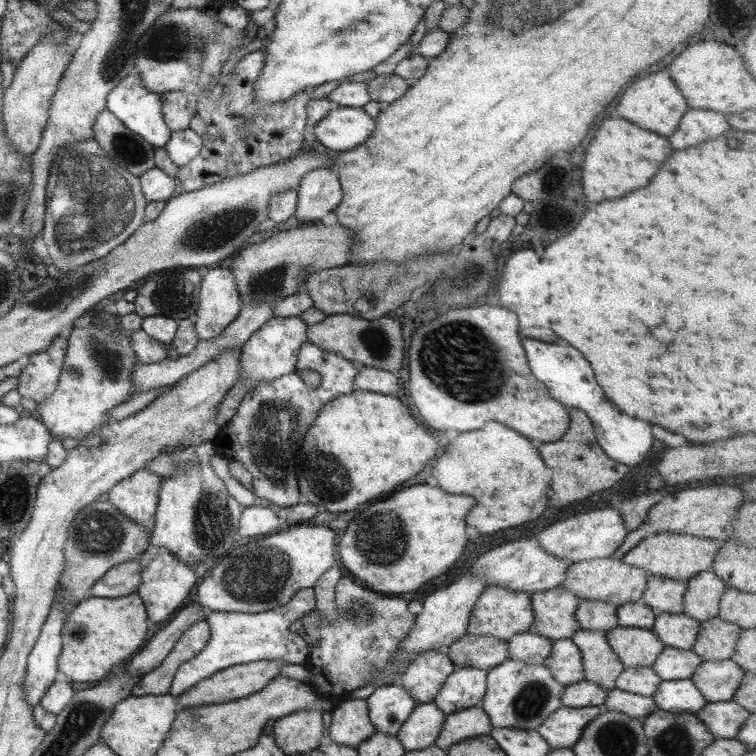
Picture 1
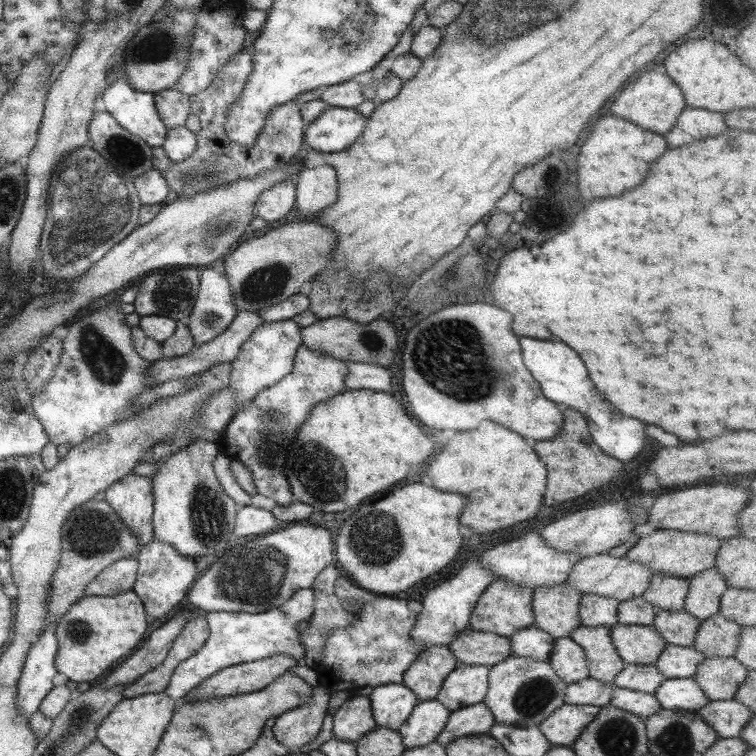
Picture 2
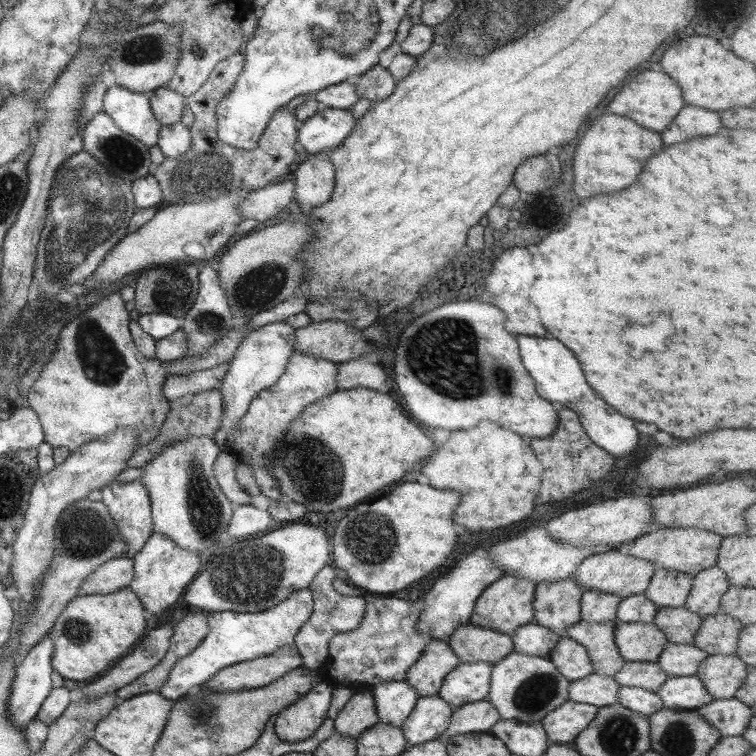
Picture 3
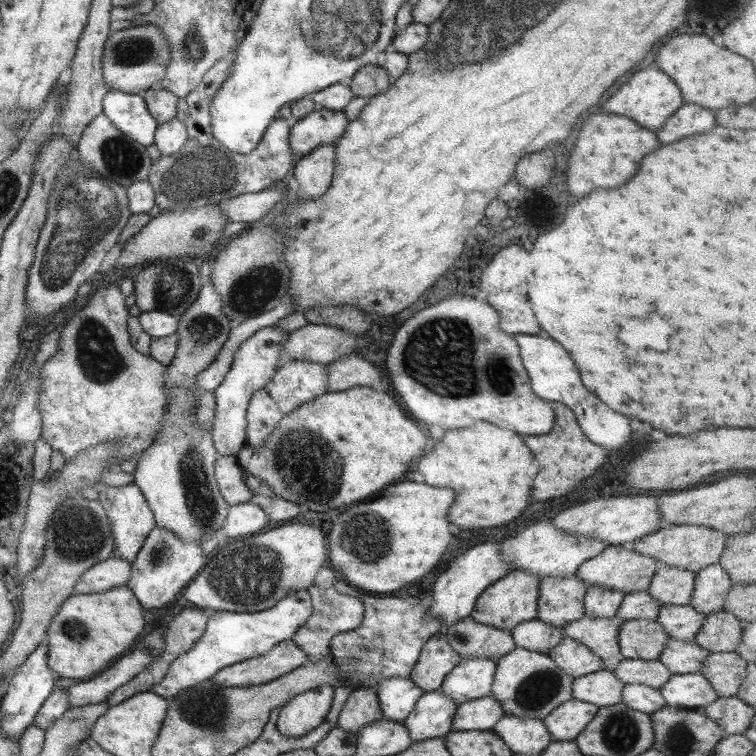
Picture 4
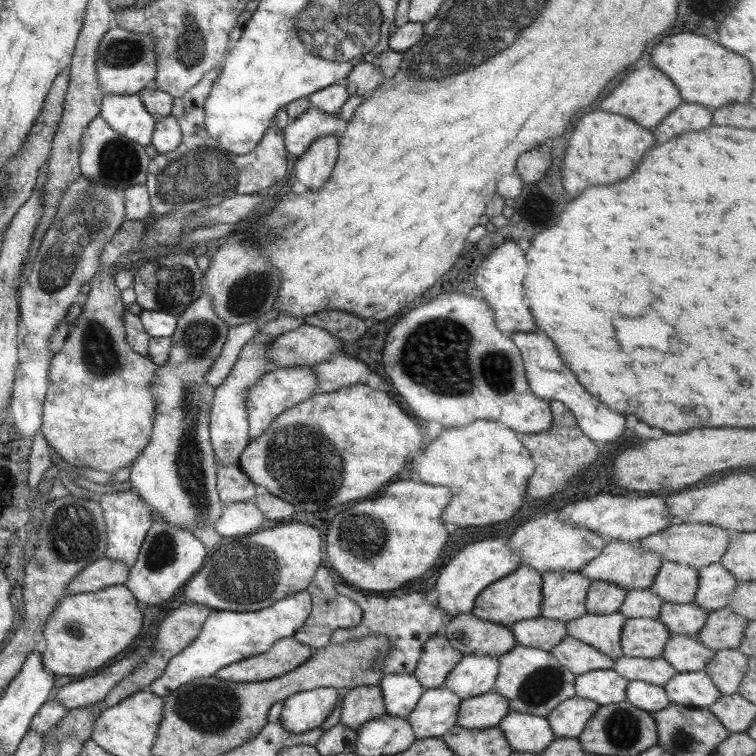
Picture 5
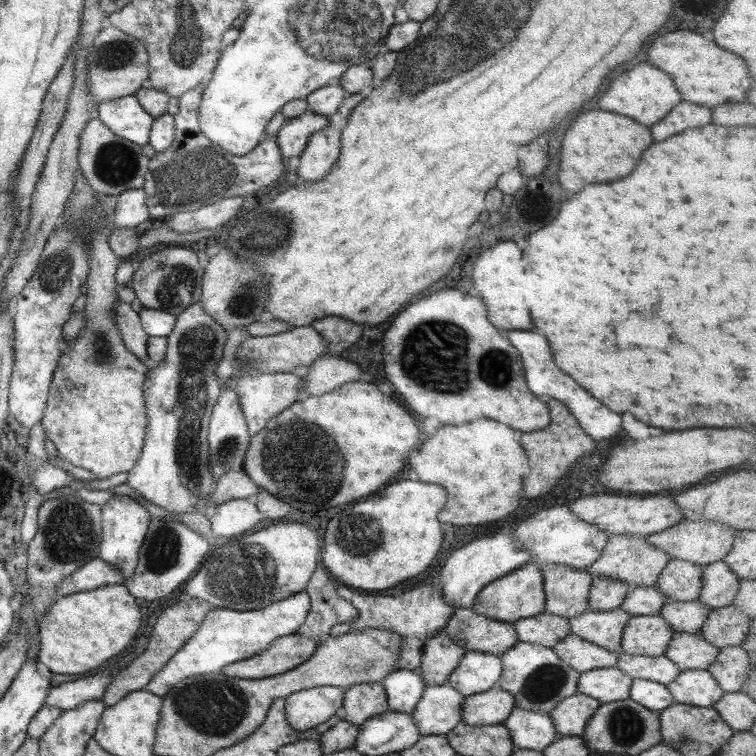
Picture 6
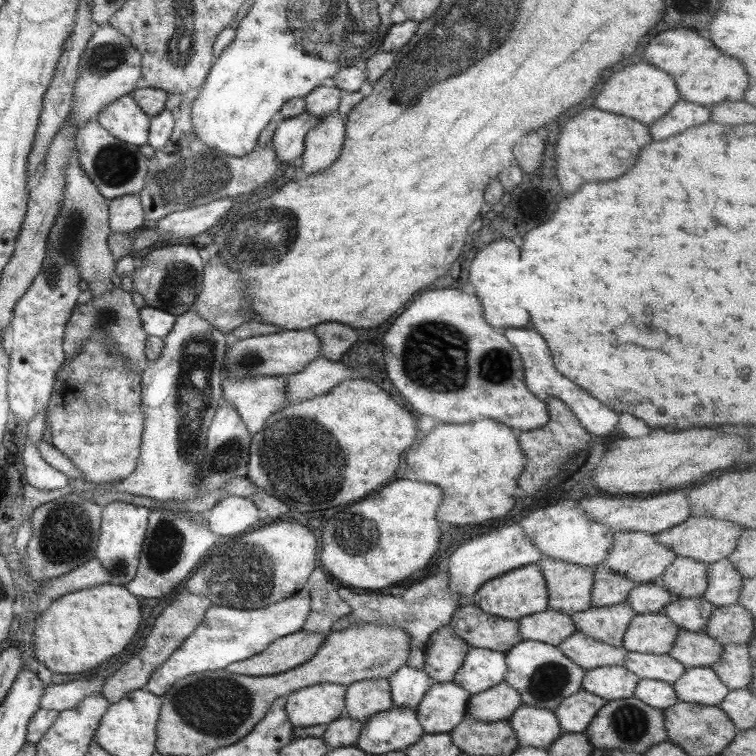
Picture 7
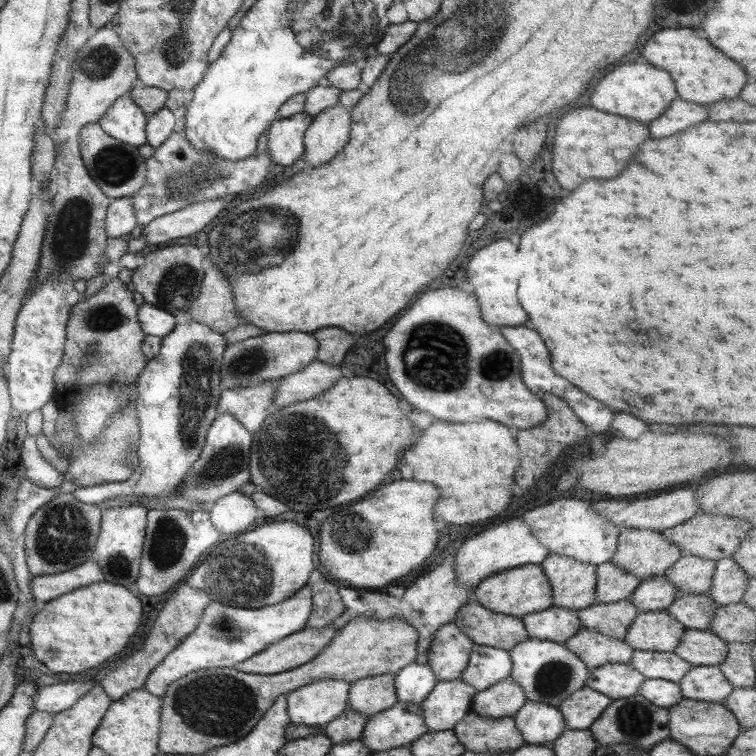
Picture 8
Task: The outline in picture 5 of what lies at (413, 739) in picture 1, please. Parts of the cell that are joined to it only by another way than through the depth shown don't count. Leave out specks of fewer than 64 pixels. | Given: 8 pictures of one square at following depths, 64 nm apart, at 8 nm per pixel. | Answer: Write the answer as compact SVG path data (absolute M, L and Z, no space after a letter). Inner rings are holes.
M445 687L424 689L406 717L414 737L440 737L456 724L461 700Z

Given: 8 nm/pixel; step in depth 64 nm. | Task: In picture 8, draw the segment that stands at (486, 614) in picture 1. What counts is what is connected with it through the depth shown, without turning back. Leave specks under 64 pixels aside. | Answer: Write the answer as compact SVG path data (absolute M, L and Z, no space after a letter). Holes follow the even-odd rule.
M523 565L484 578L471 592L472 600L483 608L520 618L524 614L536 613L552 606L551 589L548 578L540 565Z

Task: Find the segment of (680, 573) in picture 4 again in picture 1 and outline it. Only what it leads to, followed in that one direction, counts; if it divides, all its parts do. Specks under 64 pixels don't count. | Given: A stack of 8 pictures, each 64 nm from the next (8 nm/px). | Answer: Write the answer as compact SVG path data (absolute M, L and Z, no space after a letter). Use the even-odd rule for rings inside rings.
M649 575L641 599L655 616L663 612L679 614L683 610L685 587L685 582Z

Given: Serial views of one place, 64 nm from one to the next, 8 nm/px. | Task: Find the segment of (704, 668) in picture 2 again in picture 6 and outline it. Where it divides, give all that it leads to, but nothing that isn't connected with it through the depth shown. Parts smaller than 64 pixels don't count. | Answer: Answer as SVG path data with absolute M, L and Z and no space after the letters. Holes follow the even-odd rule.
M729 646L719 649L706 671L724 693L729 693L740 690L748 668L748 654L740 647Z

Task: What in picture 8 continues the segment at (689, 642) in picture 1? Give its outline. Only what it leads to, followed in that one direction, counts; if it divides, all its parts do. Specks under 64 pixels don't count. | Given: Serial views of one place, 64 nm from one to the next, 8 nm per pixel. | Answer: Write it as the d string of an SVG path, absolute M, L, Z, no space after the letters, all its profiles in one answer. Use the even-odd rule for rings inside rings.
M706 593L677 595L663 611L685 629L708 630L709 621L717 606Z

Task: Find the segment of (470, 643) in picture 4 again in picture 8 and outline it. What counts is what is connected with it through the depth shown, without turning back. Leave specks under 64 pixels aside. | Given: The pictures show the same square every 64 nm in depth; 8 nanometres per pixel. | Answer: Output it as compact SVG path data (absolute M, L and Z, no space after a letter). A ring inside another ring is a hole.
M472 599L457 609L453 623L471 643L479 646L509 652L527 639L520 618L491 612Z

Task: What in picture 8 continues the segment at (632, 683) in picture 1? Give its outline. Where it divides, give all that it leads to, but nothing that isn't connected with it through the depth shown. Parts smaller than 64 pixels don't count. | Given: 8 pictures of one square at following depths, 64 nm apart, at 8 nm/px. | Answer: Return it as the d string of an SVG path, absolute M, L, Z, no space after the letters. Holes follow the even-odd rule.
M633 650L627 662L645 679L663 679L679 682L691 668L684 660L672 653Z

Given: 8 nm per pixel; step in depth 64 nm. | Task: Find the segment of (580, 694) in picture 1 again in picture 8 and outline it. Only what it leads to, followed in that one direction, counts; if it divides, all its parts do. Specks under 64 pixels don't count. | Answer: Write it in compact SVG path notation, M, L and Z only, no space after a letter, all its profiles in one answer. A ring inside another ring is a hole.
M605 664L588 672L584 686L611 700L633 696L644 676L630 664Z

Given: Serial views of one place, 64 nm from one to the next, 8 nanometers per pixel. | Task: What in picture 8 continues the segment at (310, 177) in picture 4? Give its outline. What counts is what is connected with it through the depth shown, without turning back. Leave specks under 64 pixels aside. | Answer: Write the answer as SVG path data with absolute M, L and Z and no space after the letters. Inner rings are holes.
M337 104L313 117L303 137L306 168L327 164L344 147L350 131L348 112Z

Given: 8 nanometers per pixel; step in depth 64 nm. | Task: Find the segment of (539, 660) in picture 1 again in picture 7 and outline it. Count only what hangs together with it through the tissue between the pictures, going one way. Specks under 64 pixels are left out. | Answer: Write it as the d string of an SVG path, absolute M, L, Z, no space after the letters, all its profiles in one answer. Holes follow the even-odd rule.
M547 609L518 618L518 631L523 641L541 642L557 647L576 631L569 614Z

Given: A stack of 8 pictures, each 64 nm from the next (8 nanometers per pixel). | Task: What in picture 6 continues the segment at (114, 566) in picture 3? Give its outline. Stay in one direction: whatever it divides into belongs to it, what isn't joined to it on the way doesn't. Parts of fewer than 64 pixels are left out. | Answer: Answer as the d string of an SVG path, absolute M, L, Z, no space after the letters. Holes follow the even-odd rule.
M95 558L84 562L80 567L67 578L64 578L56 586L59 596L95 590L103 585L113 585L122 582L121 571L110 565L108 562Z

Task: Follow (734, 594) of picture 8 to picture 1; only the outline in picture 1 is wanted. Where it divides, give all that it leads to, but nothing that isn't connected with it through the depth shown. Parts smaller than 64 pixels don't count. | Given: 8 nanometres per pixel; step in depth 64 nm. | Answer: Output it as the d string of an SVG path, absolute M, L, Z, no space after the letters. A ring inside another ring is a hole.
M712 570L699 572L685 581L682 613L701 623L718 616L718 604L727 588Z

